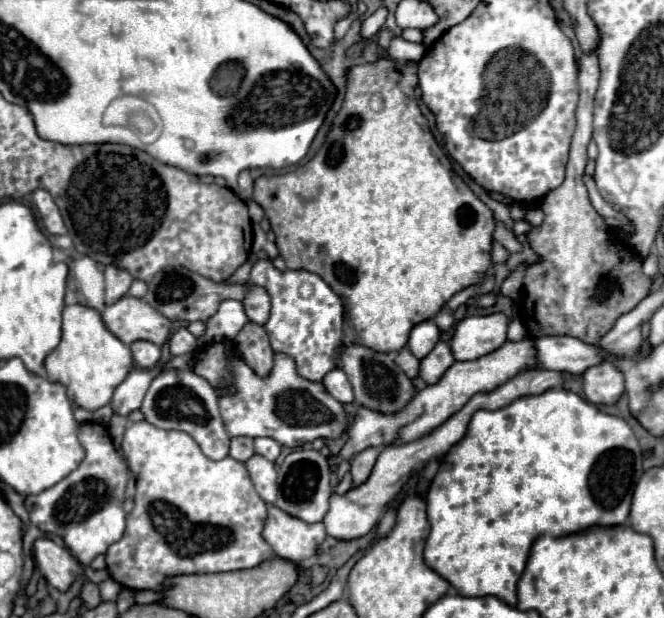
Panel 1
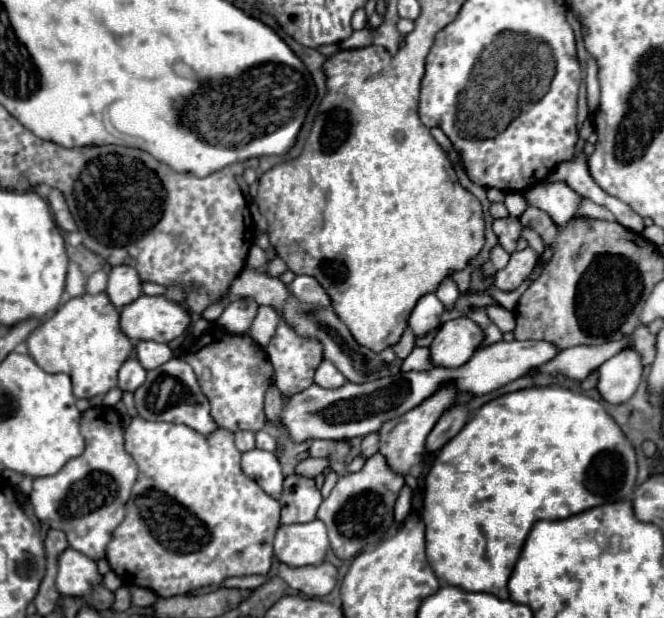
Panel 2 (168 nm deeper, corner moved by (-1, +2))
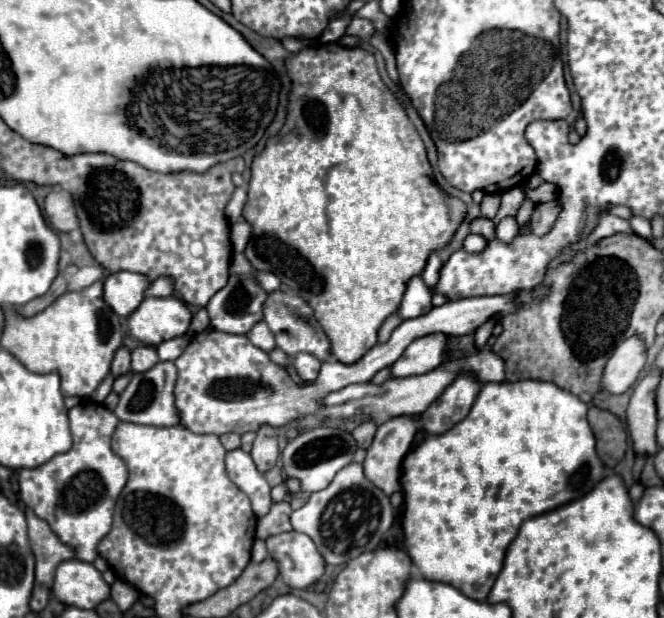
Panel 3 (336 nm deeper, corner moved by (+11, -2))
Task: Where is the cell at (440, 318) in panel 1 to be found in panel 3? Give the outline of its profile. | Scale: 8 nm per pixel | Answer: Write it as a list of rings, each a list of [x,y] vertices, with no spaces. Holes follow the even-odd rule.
[[[432,252],[432,254],[428,256],[426,268],[424,268],[424,272],[422,272],[422,278],[424,278],[424,282],[426,282],[430,288],[434,288],[434,284],[438,282],[440,268],[442,268],[442,262],[440,262],[440,258],[438,258],[438,252]]]

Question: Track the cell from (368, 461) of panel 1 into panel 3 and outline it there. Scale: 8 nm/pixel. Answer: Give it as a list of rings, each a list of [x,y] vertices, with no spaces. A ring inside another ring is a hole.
[[[372,420],[362,422],[358,428],[354,428],[352,436],[354,436],[354,440],[358,442],[360,448],[368,448],[368,446],[372,444],[372,438],[374,438],[374,434],[376,434],[376,428],[378,428],[378,426],[376,426]]]

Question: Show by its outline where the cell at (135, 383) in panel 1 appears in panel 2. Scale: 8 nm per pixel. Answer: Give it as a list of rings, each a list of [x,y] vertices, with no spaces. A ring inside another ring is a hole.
[[[130,358],[124,362],[118,374],[118,388],[122,392],[136,392],[146,380],[146,370],[138,364],[136,358]]]

